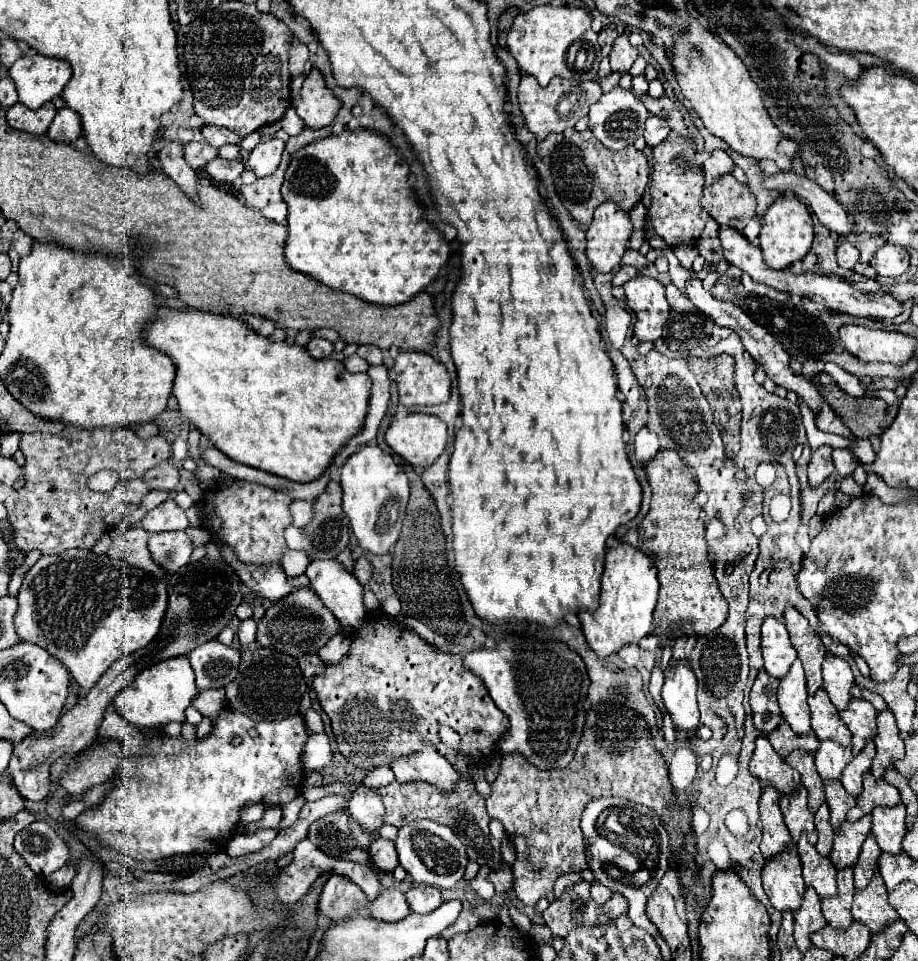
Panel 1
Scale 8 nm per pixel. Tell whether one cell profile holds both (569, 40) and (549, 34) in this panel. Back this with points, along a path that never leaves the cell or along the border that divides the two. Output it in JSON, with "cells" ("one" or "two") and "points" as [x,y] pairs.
{"cells":"one","points":[[560,33]]}

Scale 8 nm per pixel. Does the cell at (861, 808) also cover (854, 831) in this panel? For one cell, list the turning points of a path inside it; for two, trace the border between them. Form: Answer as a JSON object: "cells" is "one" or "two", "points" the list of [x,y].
{"cells":"two","points":[[846,821],[856,822],[857,820],[860,820],[863,816],[866,816],[867,814],[871,813]]}

